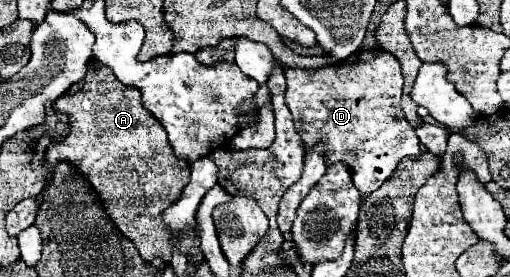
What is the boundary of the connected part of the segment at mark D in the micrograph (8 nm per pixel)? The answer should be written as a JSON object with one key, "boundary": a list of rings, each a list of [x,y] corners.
{"boundary":[[[362,49],[350,55],[346,61],[322,69],[286,69],[286,81],[286,105],[294,117],[294,127],[302,137],[302,145],[310,149],[314,143],[326,143],[326,167],[338,161],[346,163],[352,173],[354,187],[358,187],[362,199],[390,179],[402,159],[418,159],[422,153],[420,139],[400,107],[404,75],[394,55],[378,49]]]}

